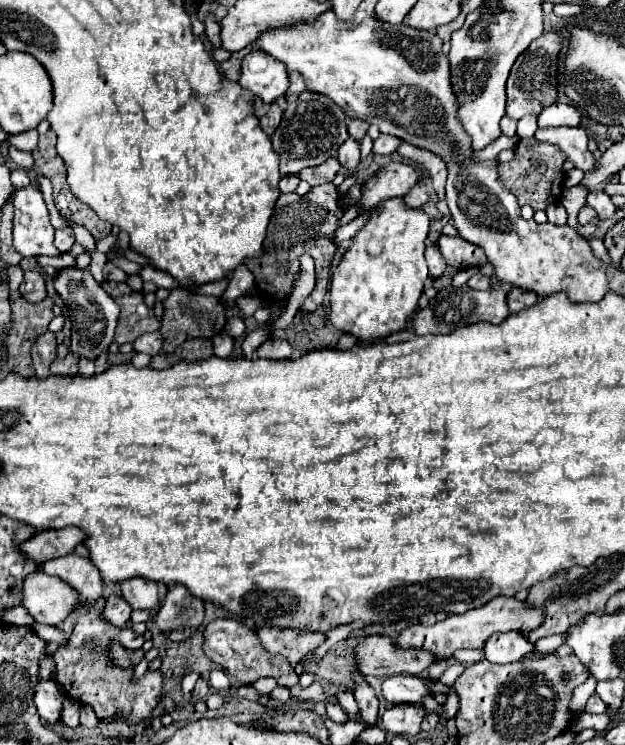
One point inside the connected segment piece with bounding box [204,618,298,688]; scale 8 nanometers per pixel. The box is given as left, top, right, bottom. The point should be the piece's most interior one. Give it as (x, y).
(228, 643)

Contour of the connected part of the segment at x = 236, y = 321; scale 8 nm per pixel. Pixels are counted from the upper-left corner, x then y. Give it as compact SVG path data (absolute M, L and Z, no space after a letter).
M228 318L228 322L226 322L226 328L224 328L232 338L238 338L238 336L242 336L244 334L244 330L246 330L246 326L244 326L244 320L242 318Z

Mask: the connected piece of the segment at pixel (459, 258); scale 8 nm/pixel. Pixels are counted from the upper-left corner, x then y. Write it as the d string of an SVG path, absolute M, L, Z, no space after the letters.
M440 236L438 238L438 248L442 252L442 256L446 258L446 262L458 270L462 268L470 268L470 266L484 266L488 262L484 250L480 250L480 246L474 246L470 242L466 242L460 236Z

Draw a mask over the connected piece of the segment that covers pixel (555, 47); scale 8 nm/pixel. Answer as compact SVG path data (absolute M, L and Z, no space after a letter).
M544 32L540 38L536 38L532 42L532 46L520 54L520 58L514 62L508 84L506 84L506 92L508 92L508 100L506 100L506 114L514 120L520 120L526 114L540 114L544 106L550 106L556 102L558 92L556 92L556 74L554 74L554 66L556 66L556 58L558 52L562 48L562 38L556 32Z

